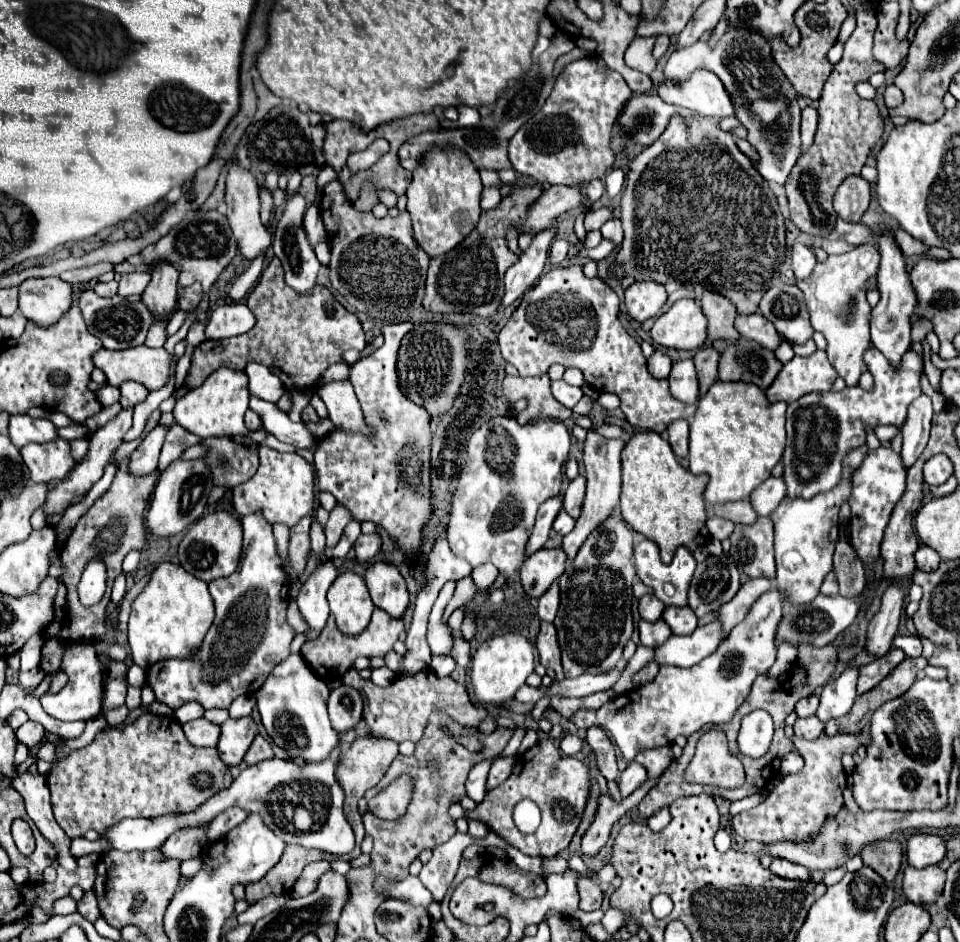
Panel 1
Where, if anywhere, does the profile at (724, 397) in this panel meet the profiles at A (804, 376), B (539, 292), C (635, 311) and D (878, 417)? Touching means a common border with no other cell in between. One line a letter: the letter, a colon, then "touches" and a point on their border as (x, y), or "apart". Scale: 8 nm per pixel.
A: touches (774, 401)
B: touches (695, 411)
C: apart
D: touches (786, 432)

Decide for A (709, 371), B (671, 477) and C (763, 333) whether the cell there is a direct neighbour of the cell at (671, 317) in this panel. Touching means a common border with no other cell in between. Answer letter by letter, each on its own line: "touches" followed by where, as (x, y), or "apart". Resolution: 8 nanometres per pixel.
A: touches (697, 349)
B: apart
C: apart

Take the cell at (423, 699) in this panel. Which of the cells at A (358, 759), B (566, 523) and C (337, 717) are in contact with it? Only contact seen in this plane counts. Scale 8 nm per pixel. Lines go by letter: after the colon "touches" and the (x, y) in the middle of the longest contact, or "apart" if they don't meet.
A: touches (383, 738)
B: apart
C: touches (361, 696)

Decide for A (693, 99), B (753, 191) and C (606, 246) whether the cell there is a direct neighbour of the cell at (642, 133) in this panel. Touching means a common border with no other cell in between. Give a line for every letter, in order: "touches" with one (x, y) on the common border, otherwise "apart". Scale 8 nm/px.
A: touches (663, 99)
B: touches (662, 132)
C: apart

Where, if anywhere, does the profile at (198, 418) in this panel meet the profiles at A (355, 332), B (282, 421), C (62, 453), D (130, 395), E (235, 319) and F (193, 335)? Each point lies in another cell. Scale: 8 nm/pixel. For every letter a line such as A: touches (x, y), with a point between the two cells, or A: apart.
A: touches (215, 371)
B: touches (279, 439)
C: apart
D: apart
E: apart
F: apart

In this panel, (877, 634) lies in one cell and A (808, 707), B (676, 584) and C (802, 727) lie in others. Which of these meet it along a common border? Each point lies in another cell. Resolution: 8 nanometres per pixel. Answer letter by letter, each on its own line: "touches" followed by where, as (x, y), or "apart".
A: apart
B: apart
C: apart

